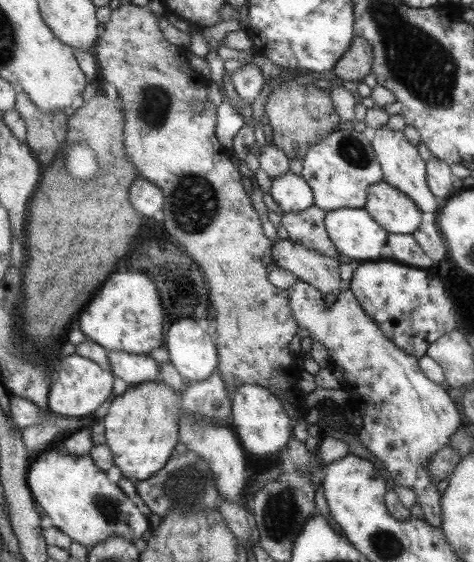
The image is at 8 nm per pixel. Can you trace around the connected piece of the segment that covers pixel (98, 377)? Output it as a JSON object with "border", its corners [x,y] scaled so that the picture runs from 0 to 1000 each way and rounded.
{"border":[[[141,632],[129,639],[129,657],[101,692],[99,730],[122,742],[192,742],[200,728],[234,703],[236,681],[238,667],[230,658],[213,658],[196,642],[167,632]]]}

